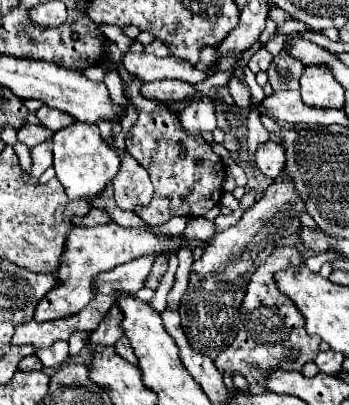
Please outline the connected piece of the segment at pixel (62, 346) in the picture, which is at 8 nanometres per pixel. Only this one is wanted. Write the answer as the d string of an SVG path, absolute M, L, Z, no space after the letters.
M57 341L47 349L39 349L35 355L41 359L41 363L45 367L59 367L69 357L69 343L67 341Z

